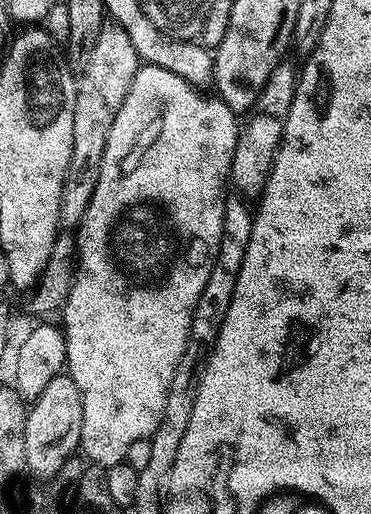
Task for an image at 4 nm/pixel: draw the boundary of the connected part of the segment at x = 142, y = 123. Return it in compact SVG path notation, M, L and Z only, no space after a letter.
M140 66L134 85L130 85L130 93L126 93L126 101L122 101L122 109L118 109L118 117L114 117L114 125L110 125L110 137L106 137L106 153L102 153L102 169L98 173L98 185L94 185L94 197L90 197L86 217L82 217L80 226L74 231L78 262L72 288L62 308L62 330L68 354L66 371L72 376L74 385L78 385L78 393L82 393L80 451L88 458L89 464L97 467L107 469L124 462L126 449L130 449L134 441L151 439L154 429L158 429L158 421L162 421L162 413L166 413L166 393L170 393L174 369L178 369L178 361L182 361L182 353L186 353L190 321L194 317L198 297L202 297L202 288L206 285L206 277L210 277L212 262L218 253L218 241L222 241L222 213L226 198L224 186L227 188L230 183L240 123L237 112L225 107L219 97L207 99L204 95L207 94L182 81L178 73L170 73L170 69Z

